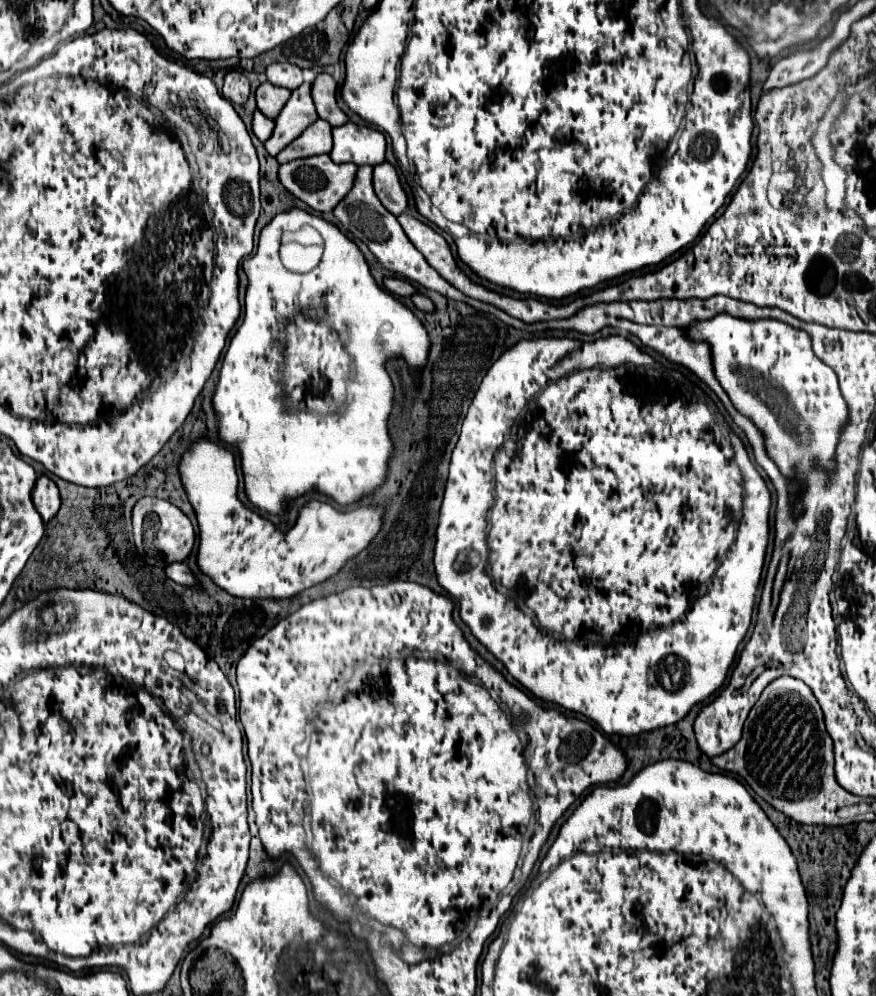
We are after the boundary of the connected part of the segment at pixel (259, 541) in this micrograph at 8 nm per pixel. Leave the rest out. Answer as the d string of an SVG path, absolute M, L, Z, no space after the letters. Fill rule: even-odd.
M197 440L193 448L183 454L179 472L199 520L199 568L231 596L291 598L337 574L343 564L367 548L381 530L383 510L379 506L361 506L353 512L339 512L331 504L311 500L301 508L295 528L279 532L269 520L253 514L239 502L235 458L229 450L211 444L209 440ZM293 540L305 540L307 544L291 544Z

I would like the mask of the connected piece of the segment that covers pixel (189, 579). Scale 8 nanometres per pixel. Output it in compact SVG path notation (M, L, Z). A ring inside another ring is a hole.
M175 562L175 564L169 564L167 568L165 568L165 574L171 578L171 580L175 580L177 584L183 584L183 586L197 586L197 580L195 580L195 576L191 574L191 568L183 562Z

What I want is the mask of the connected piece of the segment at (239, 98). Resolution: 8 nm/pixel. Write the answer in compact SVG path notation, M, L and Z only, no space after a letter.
M229 72L223 84L223 96L233 104L245 104L249 98L249 80L243 72Z

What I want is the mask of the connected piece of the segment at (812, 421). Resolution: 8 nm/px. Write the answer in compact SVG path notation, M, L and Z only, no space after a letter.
M717 314L711 320L695 322L689 328L691 340L701 340L711 344L713 352L713 368L715 376L729 394L731 402L741 410L745 416L755 420L767 438L765 446L777 466L783 472L789 472L795 464L805 468L811 460L817 460L825 468L833 468L835 462L835 446L839 442L839 430L845 426L847 420L847 406L839 392L837 376L833 370L823 364L811 350L811 340L803 330L791 328L779 320L739 320L729 314Z

